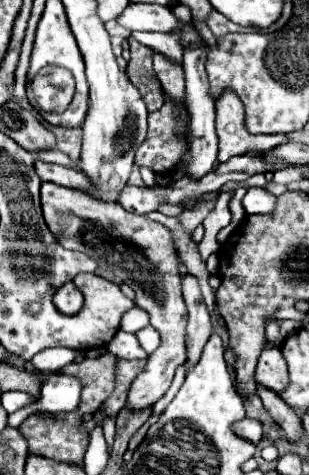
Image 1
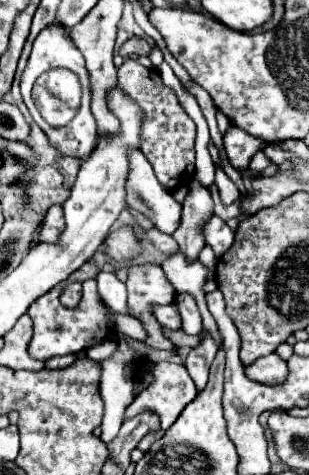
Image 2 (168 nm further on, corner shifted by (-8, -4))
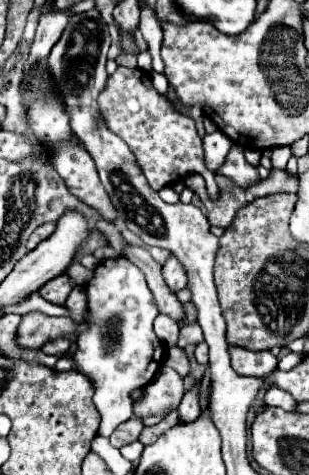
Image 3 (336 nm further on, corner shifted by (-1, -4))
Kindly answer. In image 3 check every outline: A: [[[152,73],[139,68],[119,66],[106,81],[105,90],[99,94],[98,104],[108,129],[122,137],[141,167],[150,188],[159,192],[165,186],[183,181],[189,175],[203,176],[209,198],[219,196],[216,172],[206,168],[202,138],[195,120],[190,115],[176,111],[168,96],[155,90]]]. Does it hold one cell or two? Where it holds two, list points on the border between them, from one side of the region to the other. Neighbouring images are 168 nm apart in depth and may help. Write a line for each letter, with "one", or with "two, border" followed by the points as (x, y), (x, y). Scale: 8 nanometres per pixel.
A: one

